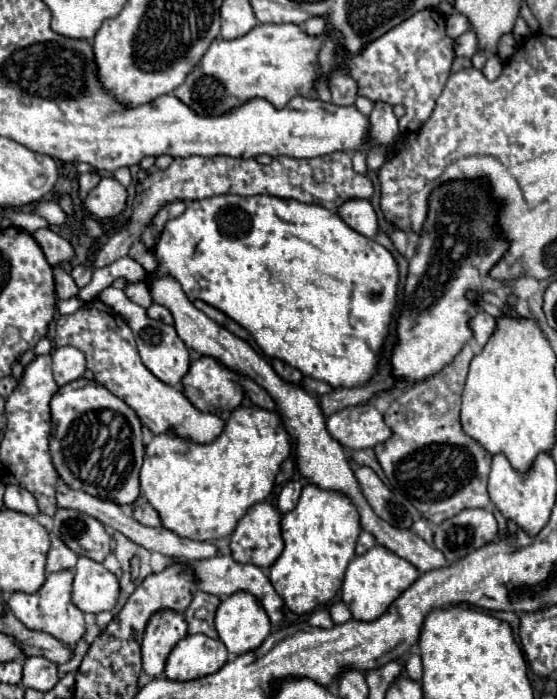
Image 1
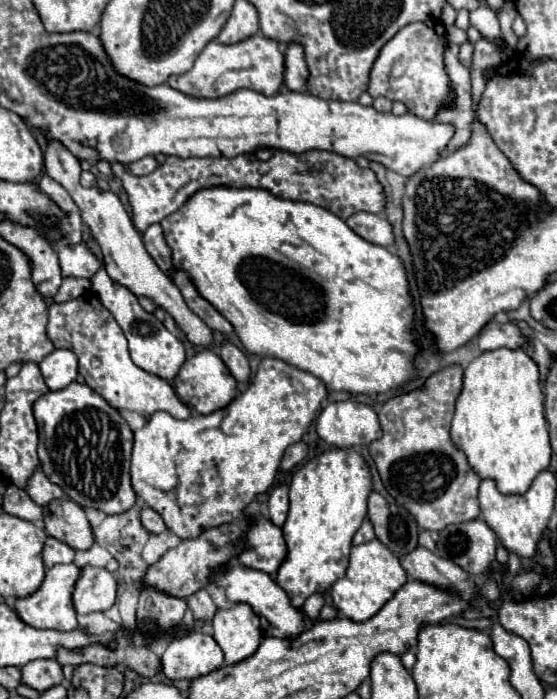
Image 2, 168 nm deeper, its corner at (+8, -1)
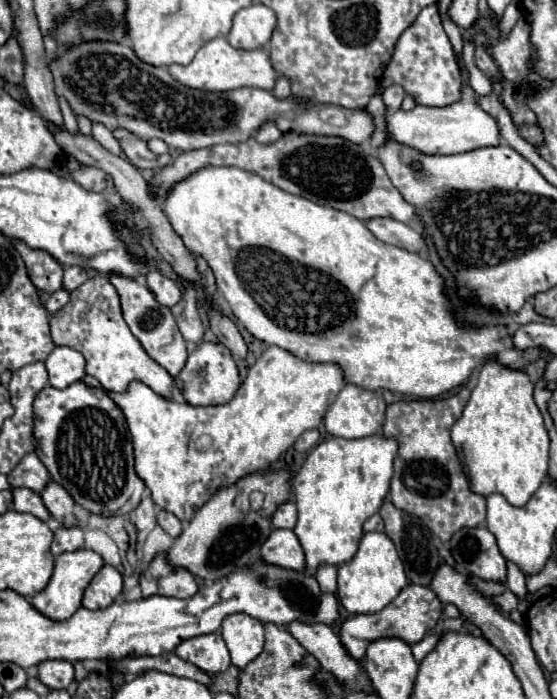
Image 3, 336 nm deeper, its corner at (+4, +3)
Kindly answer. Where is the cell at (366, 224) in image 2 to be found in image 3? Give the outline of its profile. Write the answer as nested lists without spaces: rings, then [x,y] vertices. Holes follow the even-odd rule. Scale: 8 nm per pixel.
[[[375,217],[375,219],[369,219],[365,225],[383,243],[389,243],[389,245],[413,251],[413,253],[425,251],[425,243],[423,243],[421,233],[413,231],[405,223],[399,223],[389,217]]]

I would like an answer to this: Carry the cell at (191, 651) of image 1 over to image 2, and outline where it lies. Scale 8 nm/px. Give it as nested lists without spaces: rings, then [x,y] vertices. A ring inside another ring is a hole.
[[[191,631],[171,639],[161,663],[169,679],[195,679],[219,669],[223,665],[223,651],[211,635]]]

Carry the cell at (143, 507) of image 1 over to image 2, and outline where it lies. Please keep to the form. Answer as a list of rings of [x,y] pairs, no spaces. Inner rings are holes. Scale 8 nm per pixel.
[[[145,507],[145,509],[141,511],[141,523],[143,523],[143,527],[145,527],[149,533],[163,533],[163,531],[167,531],[167,525],[165,525],[165,521],[161,519],[161,515],[159,515],[157,511],[153,511],[151,507]]]

